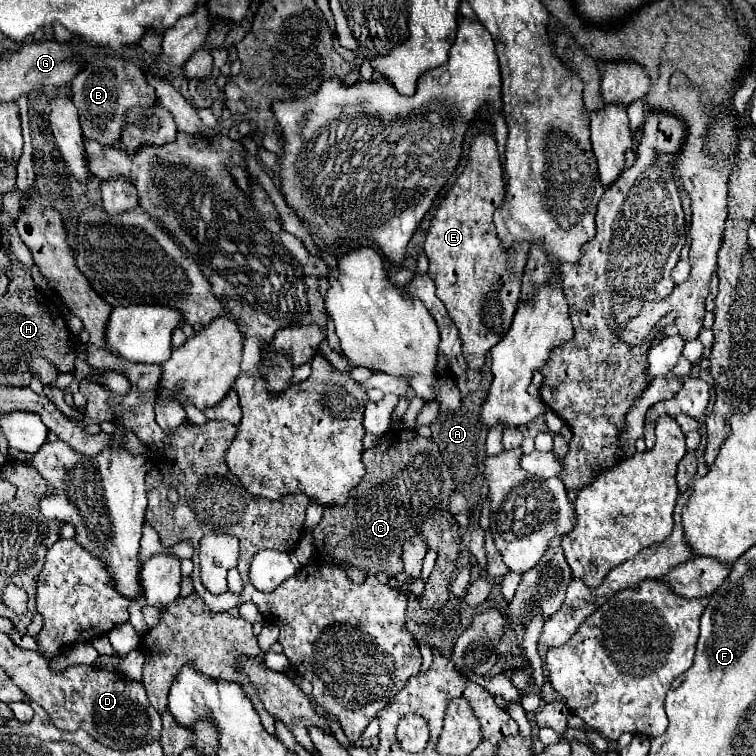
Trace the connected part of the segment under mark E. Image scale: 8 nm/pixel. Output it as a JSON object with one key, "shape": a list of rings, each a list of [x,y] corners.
{"shape":[[[484,133],[470,147],[466,169],[458,175],[436,211],[424,243],[428,275],[436,285],[438,299],[460,331],[462,355],[474,371],[484,367],[490,349],[510,329],[520,301],[520,281],[528,259],[528,251],[524,249],[506,253],[496,235],[492,215],[502,205],[502,197],[504,185],[496,141],[492,133]]]}

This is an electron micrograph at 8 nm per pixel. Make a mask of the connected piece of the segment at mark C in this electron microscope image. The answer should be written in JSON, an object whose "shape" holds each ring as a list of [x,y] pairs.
{"shape":[[[390,429],[378,441],[376,447],[364,449],[362,463],[366,465],[366,475],[364,475],[362,483],[356,489],[352,489],[350,499],[346,501],[346,507],[342,509],[342,507],[334,505],[334,507],[324,509],[322,521],[312,531],[316,553],[324,561],[336,559],[336,561],[348,563],[356,569],[362,569],[364,573],[396,575],[396,573],[404,571],[401,558],[402,543],[412,533],[426,535],[430,549],[437,550],[436,567],[426,581],[426,589],[422,591],[422,611],[424,611],[422,629],[412,629],[412,635],[426,641],[426,631],[434,631],[432,643],[428,643],[428,645],[430,647],[438,645],[442,655],[450,657],[452,647],[460,635],[460,633],[456,633],[456,627],[460,627],[464,621],[472,621],[472,617],[474,617],[474,609],[464,603],[464,595],[466,595],[466,587],[470,585],[470,577],[472,577],[470,573],[472,571],[468,569],[468,571],[462,571],[462,577],[458,575],[460,571],[456,567],[456,557],[460,551],[460,533],[458,533],[458,523],[454,521],[454,517],[446,509],[448,497],[454,491],[452,475],[450,475],[446,463],[442,461],[438,445],[432,439],[420,437],[416,431],[410,431],[410,429]]]}

